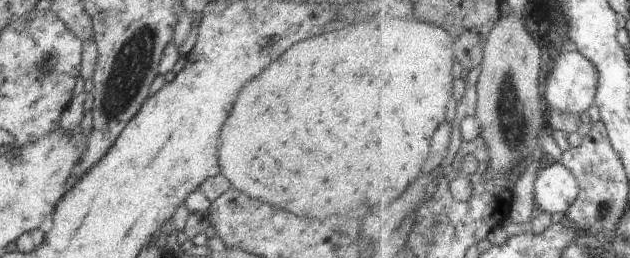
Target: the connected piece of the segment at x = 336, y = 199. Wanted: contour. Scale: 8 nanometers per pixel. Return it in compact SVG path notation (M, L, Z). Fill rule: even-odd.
M393 17L393 19L363 21L363 23L347 25L347 27L343 27L343 29L339 29L339 31L321 33L321 35L317 35L317 37L311 37L311 39L303 41L303 43L297 43L297 45L289 47L289 49L287 49L287 51L277 59L277 61L273 61L273 63L271 63L271 65L269 65L269 67L267 67L259 77L255 77L253 81L249 81L249 83L239 91L239 97L237 97L237 101L235 101L235 105L233 105L233 109L231 109L231 113L229 113L229 117L227 117L225 125L223 125L223 129L221 129L221 135L219 135L219 141L221 141L221 145L219 145L219 165L221 165L221 174L223 174L223 177L231 183L233 188L238 192L244 193L247 197L279 207L279 209L282 209L287 213L292 213L297 217L306 217L309 219L323 220L325 217L329 217L329 215L335 215L335 213L347 213L347 211L357 209L357 207L363 207L363 205L389 205L395 200L402 202L407 194L413 192L413 187L422 176L423 170L425 169L425 163L427 163L427 159L429 159L429 155L431 155L431 150L433 149L433 137L435 137L435 133L437 133L439 127L447 121L447 109L449 109L451 99L454 98L454 85L456 78L453 77L453 67L455 67L456 64L455 42L449 32L443 29L443 27L439 27L439 25L427 23L427 21L421 21L418 19L395 19L395 17Z

